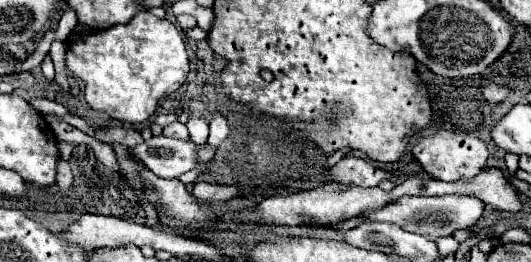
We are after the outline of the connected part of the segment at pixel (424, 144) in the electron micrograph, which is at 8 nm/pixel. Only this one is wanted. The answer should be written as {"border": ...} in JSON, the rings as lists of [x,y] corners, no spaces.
{"border":[[[437,131],[433,135],[421,137],[415,147],[413,147],[413,157],[417,163],[433,177],[439,181],[457,181],[457,179],[471,179],[475,177],[483,167],[489,157],[487,145],[467,133],[459,131]]]}

